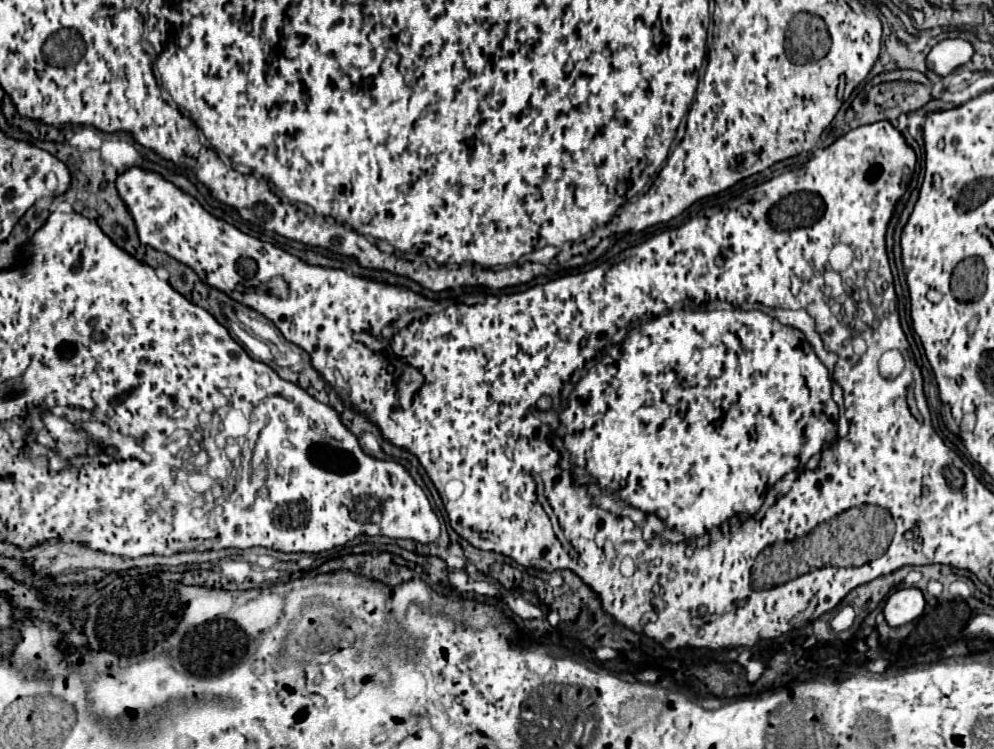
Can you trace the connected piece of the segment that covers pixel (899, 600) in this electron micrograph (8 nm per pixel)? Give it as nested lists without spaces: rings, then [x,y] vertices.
[[[918,588],[896,590],[884,608],[884,618],[888,626],[904,626],[916,620],[924,612],[924,596]]]

